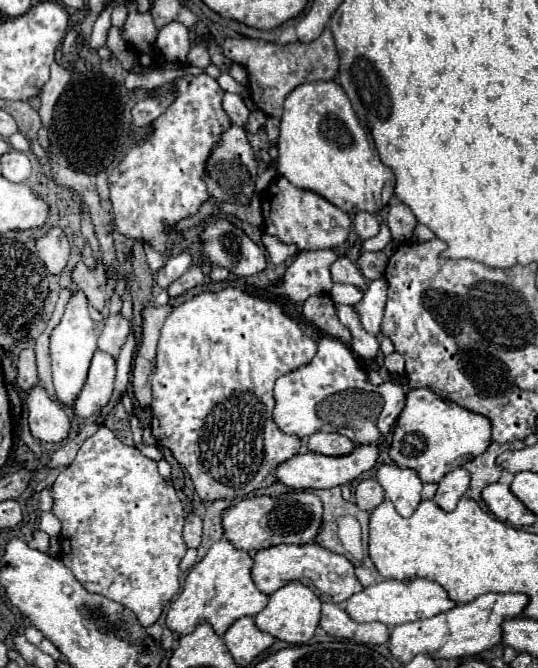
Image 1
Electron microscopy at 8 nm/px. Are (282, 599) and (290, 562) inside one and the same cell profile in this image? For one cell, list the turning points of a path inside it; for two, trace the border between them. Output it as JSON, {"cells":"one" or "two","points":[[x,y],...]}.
{"cells":"two","points":[[269,596],[288,583],[299,581],[313,589],[323,602]]}

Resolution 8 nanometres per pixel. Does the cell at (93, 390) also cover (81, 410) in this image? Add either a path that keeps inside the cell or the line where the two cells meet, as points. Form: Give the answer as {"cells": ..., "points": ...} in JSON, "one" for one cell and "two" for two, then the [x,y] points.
{"cells":"one","points":[[87,400]]}

